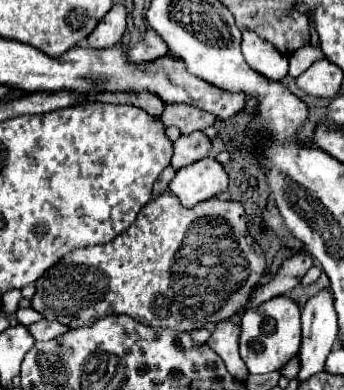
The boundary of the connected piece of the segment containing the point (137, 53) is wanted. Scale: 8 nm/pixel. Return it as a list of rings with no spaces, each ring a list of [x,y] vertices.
[[[148,30],[146,38],[140,40],[132,50],[126,52],[126,60],[132,62],[132,64],[142,66],[142,64],[158,60],[158,58],[162,58],[166,54],[168,54],[166,44],[160,40],[160,36],[154,30]]]

